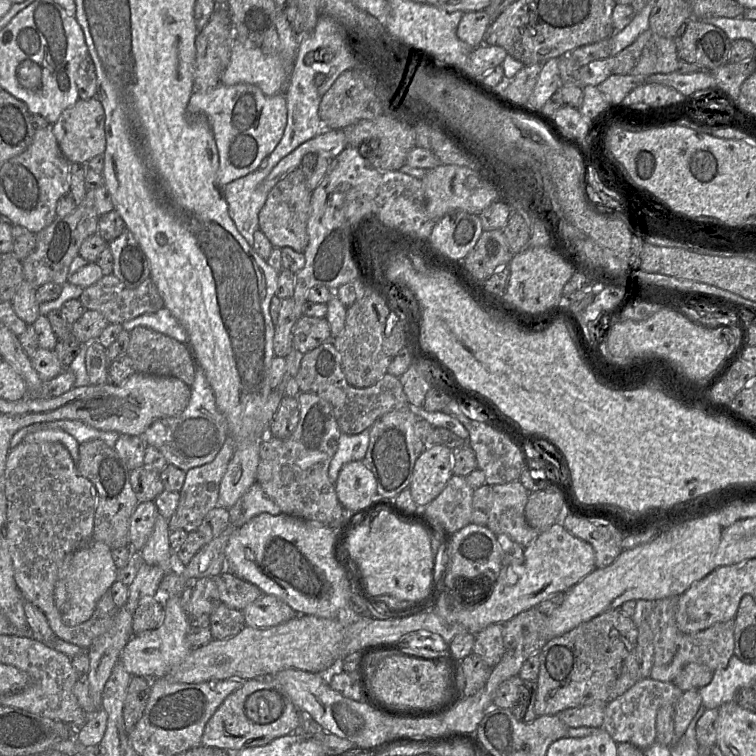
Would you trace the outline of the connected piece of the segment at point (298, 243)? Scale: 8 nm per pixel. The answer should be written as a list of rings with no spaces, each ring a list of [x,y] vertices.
[[[301,168],[289,172],[269,191],[259,212],[259,230],[265,234],[273,247],[290,247],[303,253],[308,244],[307,222],[311,213],[311,196]]]

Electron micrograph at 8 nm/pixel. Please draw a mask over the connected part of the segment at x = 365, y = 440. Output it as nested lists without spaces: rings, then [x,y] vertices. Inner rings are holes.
[[[369,429],[360,434],[341,433],[338,448],[330,462],[328,476],[335,483],[343,465],[352,461],[363,461],[369,445]]]

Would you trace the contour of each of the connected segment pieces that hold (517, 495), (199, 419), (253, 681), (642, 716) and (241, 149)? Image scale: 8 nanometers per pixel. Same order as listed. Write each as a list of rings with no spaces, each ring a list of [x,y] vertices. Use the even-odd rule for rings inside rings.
[[[521,482],[491,486],[492,501],[486,526],[495,534],[506,534],[522,547],[528,546],[539,534],[525,518],[529,491]]]
[[[196,365],[194,382],[190,389],[190,400],[182,413],[174,417],[155,420],[140,435],[146,445],[154,446],[163,454],[167,463],[185,472],[210,463],[229,436],[227,420],[219,411],[213,390],[200,366]]]
[[[259,677],[244,680],[240,687],[229,694],[214,712],[205,725],[201,744],[216,747],[228,753],[236,753],[245,748],[264,746],[276,738],[297,732],[302,729],[302,713],[292,703],[284,688],[270,677]]]
[[[647,677],[639,680],[621,696],[608,702],[603,719],[603,728],[617,743],[628,742],[645,750],[656,742],[656,717],[658,710],[666,705],[675,705],[684,691],[673,682],[663,682]]]
[[[220,83],[205,92],[193,92],[187,113],[205,115],[210,124],[219,154],[217,184],[222,188],[256,171],[278,145],[287,123],[287,101],[284,94],[267,96],[252,84],[226,86]]]

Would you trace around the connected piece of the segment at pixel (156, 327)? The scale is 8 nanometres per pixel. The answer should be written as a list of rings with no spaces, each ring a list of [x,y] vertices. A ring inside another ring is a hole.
[[[166,307],[161,308],[155,313],[138,316],[121,325],[129,333],[135,327],[143,326],[189,346],[189,338],[185,329]]]

